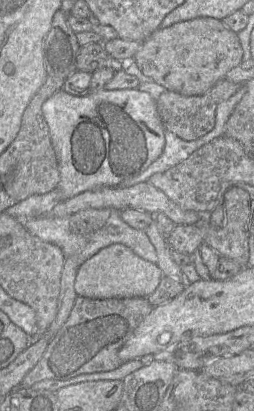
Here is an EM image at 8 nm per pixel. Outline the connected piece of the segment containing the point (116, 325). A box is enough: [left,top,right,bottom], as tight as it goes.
[20,295,152,389]

